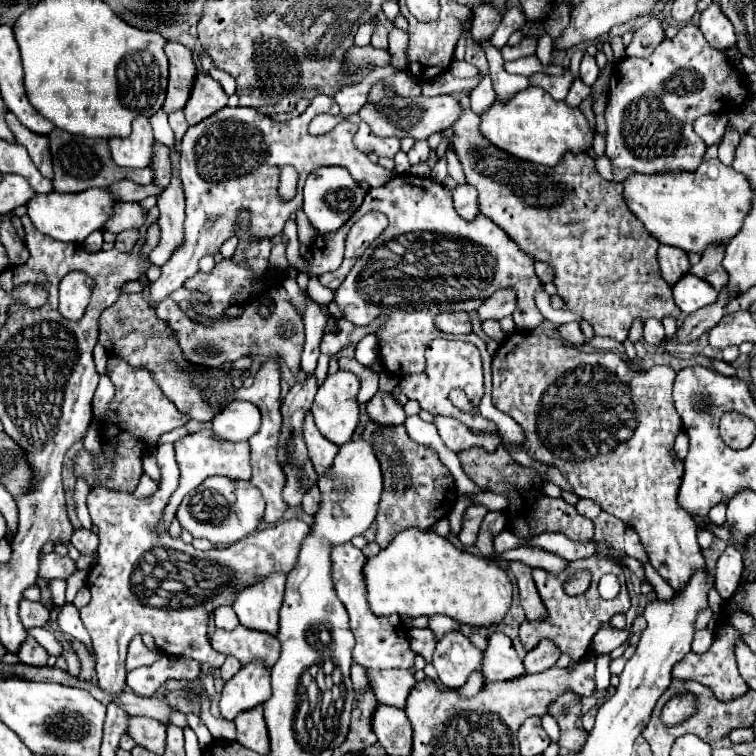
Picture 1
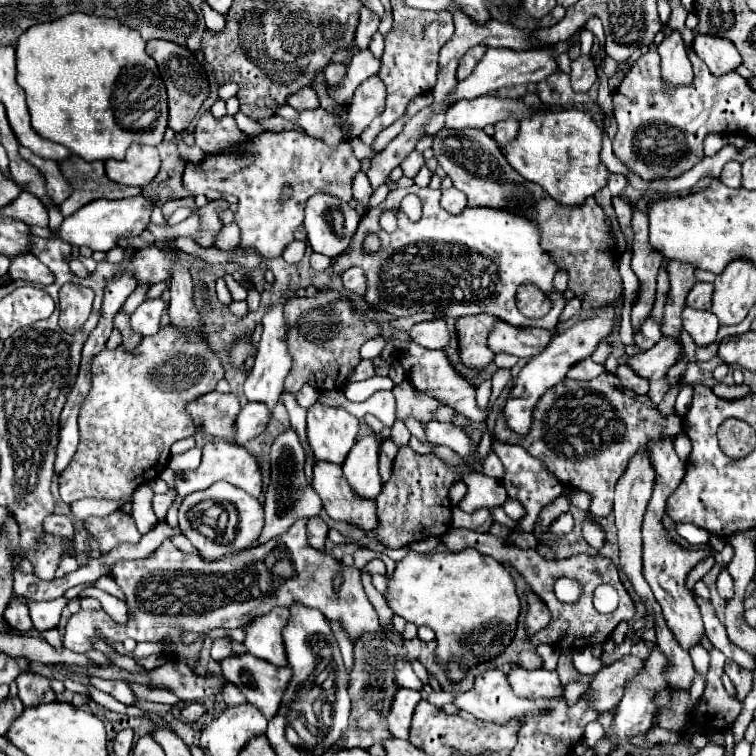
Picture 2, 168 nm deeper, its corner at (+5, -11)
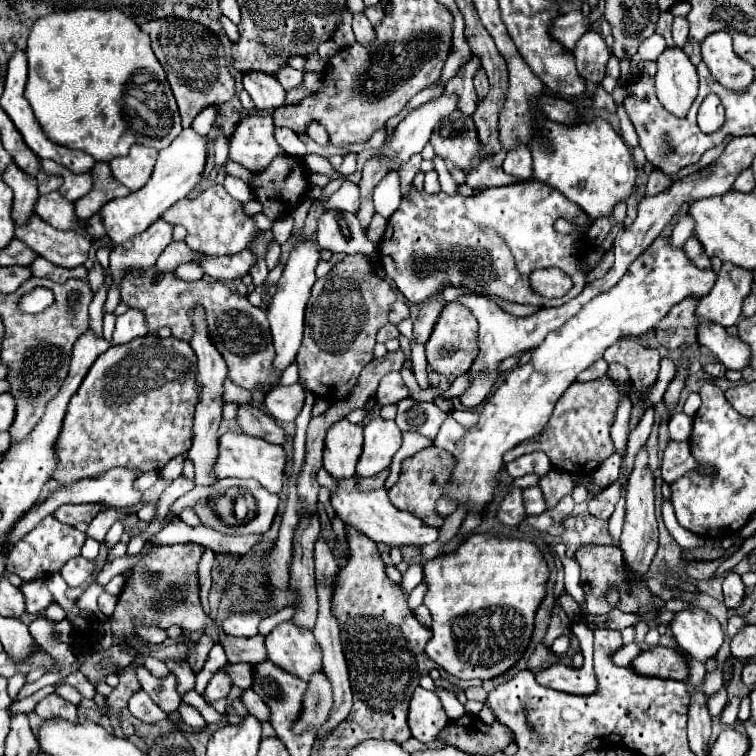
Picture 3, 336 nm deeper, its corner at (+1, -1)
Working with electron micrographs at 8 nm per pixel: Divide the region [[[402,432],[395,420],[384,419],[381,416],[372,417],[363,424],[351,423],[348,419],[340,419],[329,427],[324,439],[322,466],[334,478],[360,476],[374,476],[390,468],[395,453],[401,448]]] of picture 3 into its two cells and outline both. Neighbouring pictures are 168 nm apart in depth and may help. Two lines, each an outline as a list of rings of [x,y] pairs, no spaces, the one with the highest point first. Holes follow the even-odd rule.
[[[381,416],[372,417],[363,423],[364,443],[362,453],[356,463],[356,474],[360,476],[374,476],[387,468],[390,468],[395,453],[401,448],[402,432],[398,429],[395,420],[384,419]]]
[[[340,419],[329,427],[324,439],[322,466],[334,478],[356,474],[356,463],[364,443],[363,424]]]

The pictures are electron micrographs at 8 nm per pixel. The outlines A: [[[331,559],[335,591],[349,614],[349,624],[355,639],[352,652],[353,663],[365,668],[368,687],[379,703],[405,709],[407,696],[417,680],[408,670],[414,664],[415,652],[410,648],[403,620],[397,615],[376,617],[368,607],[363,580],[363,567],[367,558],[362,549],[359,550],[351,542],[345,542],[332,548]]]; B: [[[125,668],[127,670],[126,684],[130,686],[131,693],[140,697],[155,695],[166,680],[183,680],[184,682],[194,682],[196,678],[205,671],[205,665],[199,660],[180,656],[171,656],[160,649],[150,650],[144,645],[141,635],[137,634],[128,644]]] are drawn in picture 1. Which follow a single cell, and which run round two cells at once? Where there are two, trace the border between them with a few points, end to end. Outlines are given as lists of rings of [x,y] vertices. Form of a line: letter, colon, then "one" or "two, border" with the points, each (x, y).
A: two, border (365, 669), (389, 667), (407, 669)
B: two, border (165, 653), (158, 659), (146, 662), (127, 673)

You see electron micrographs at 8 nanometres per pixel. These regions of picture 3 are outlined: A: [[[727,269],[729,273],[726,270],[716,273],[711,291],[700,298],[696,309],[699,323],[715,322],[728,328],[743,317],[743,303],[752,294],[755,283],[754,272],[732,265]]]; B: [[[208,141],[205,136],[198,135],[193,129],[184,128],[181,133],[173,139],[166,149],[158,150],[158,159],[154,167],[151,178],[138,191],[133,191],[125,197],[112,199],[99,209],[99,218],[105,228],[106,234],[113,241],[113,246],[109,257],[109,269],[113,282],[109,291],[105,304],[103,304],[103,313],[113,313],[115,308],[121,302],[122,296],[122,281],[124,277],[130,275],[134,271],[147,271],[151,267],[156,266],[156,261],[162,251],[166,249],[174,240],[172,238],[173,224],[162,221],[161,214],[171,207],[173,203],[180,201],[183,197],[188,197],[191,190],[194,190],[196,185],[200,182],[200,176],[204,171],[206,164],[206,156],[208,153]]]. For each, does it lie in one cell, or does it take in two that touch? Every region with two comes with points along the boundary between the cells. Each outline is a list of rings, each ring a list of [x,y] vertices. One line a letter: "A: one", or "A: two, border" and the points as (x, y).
A: one
B: two, border (160, 218), (157, 218), (137, 235), (115, 246)

